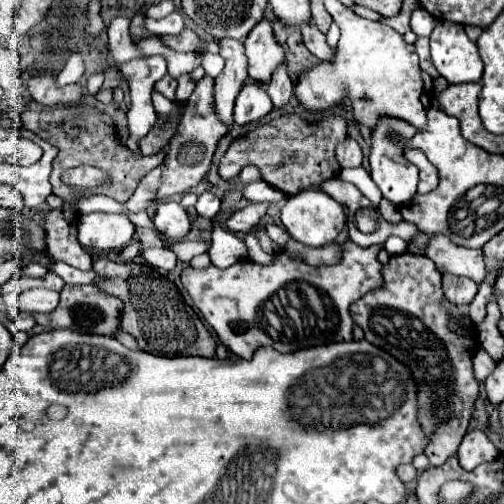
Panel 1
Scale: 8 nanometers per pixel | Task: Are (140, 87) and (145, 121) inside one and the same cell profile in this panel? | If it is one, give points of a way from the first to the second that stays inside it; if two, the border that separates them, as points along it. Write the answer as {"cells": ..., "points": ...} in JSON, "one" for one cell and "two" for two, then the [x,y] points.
{"cells":"one","points":[[144,120]]}

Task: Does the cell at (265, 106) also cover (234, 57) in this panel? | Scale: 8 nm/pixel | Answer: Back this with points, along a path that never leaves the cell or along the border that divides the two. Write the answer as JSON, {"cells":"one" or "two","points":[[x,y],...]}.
{"cells":"two","points":[[234,123],[235,101],[248,78]]}

